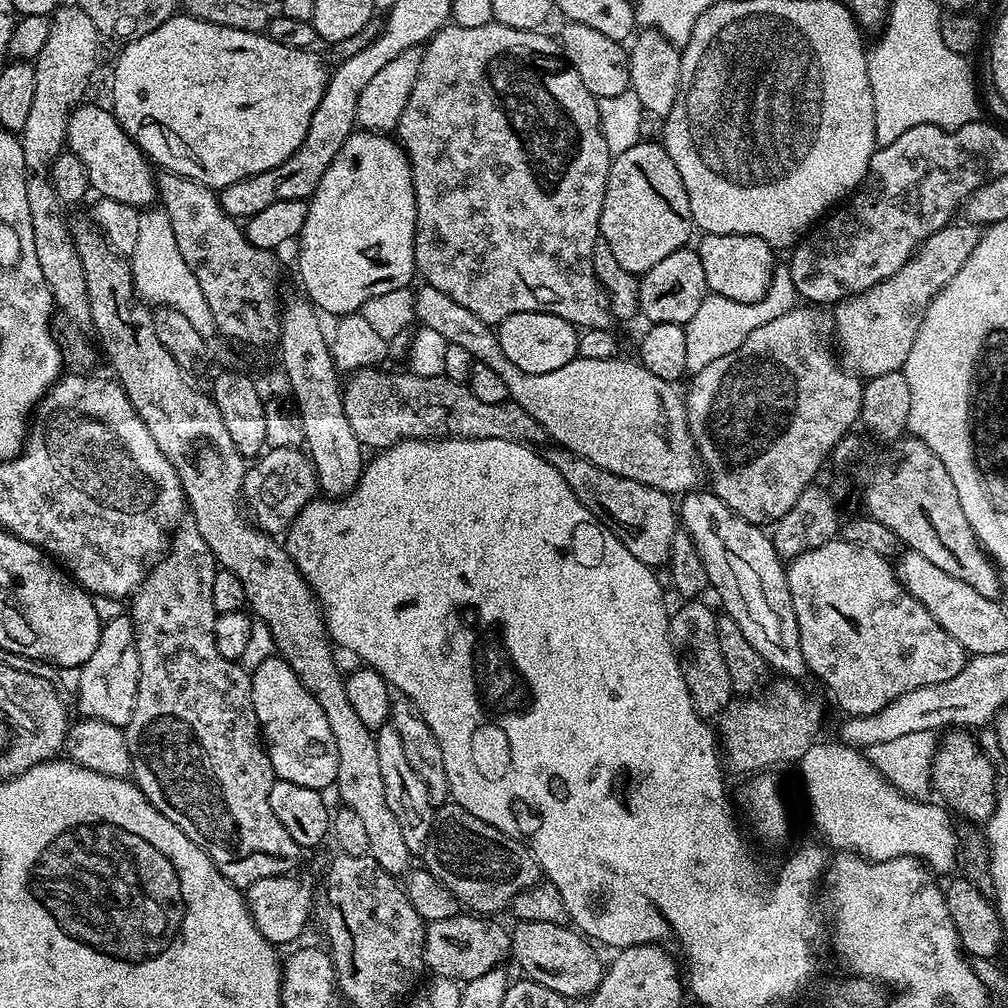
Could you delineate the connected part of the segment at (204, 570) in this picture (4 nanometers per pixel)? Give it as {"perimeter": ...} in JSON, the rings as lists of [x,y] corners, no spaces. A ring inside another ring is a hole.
{"perimeter":[[[184,522],[175,529],[174,535],[170,540],[170,547],[166,554],[161,555],[159,559],[151,565],[150,571],[141,580],[139,588],[132,593],[130,603],[132,603],[132,612],[130,619],[136,629],[136,649],[138,650],[138,694],[134,702],[134,714],[130,722],[125,726],[124,737],[126,746],[132,755],[131,779],[139,788],[142,795],[160,811],[163,816],[170,818],[190,842],[194,842],[218,866],[218,870],[231,884],[239,885],[240,880],[251,882],[270,878],[271,876],[283,876],[291,873],[292,868],[300,860],[302,849],[299,844],[286,834],[282,822],[274,818],[274,810],[270,810],[270,786],[274,779],[272,763],[268,757],[268,749],[264,747],[264,741],[260,735],[260,723],[254,714],[254,702],[252,701],[252,677],[249,669],[243,663],[227,660],[218,654],[218,648],[214,646],[214,622],[217,618],[217,612],[214,610],[214,601],[210,594],[214,574],[218,565],[210,546],[198,534],[196,525],[191,522]]]}

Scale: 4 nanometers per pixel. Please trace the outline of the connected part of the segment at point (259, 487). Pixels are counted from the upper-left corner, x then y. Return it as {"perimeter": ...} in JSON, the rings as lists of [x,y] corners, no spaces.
{"perimeter":[[[299,447],[268,448],[244,474],[242,504],[256,527],[269,534],[287,533],[294,518],[317,495],[318,481],[311,460]]]}

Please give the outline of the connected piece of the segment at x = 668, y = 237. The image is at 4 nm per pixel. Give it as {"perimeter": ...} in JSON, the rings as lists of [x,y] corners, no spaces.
{"perimeter":[[[641,142],[612,157],[606,178],[606,194],[600,215],[600,240],[610,246],[610,254],[622,270],[643,274],[658,262],[689,243],[694,233],[690,198],[682,186],[682,174],[663,143]]]}

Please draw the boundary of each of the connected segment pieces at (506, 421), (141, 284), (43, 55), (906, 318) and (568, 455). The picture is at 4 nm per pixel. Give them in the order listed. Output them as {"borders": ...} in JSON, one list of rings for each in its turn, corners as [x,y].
{"borders":[[[[377,366],[353,371],[342,388],[350,430],[354,430],[358,442],[365,449],[379,450],[389,448],[399,440],[429,438],[502,438],[518,440],[529,446],[540,446],[546,440],[542,425],[534,422],[534,418],[530,418],[530,414],[512,400],[506,399],[500,404],[481,402],[474,398],[467,383],[459,384],[444,375],[415,376],[410,370],[383,370],[383,367]]],[[[144,210],[140,212],[138,222],[138,246],[134,246],[130,257],[132,277],[137,297],[152,306],[163,306],[178,311],[205,338],[217,335],[214,314],[206,302],[198,281],[194,278],[190,266],[182,259],[178,242],[174,242],[174,226],[162,210]]],[[[68,2],[56,9],[50,17],[46,46],[36,56],[34,67],[34,102],[26,117],[26,126],[18,133],[24,167],[29,173],[47,173],[56,157],[65,151],[68,139],[68,113],[85,99],[88,79],[96,68],[100,56],[100,31],[86,18],[86,14],[75,3]]],[[[967,222],[958,224],[947,224],[926,238],[926,242],[913,252],[898,274],[835,305],[830,316],[835,335],[840,335],[852,359],[851,367],[861,377],[871,378],[903,369],[910,346],[914,346],[914,338],[918,338],[918,326],[922,326],[922,318],[932,300],[954,278],[954,274],[966,266],[966,258],[970,258],[974,246],[978,246],[980,241],[982,232],[977,225]]],[[[552,446],[546,452],[546,459],[562,478],[566,478],[566,486],[574,490],[578,502],[590,510],[597,522],[609,528],[638,562],[653,570],[659,569],[659,564],[660,567],[667,565],[670,542],[674,542],[674,534],[678,531],[678,508],[671,495],[600,469],[586,458],[575,456],[568,448]]]]}

